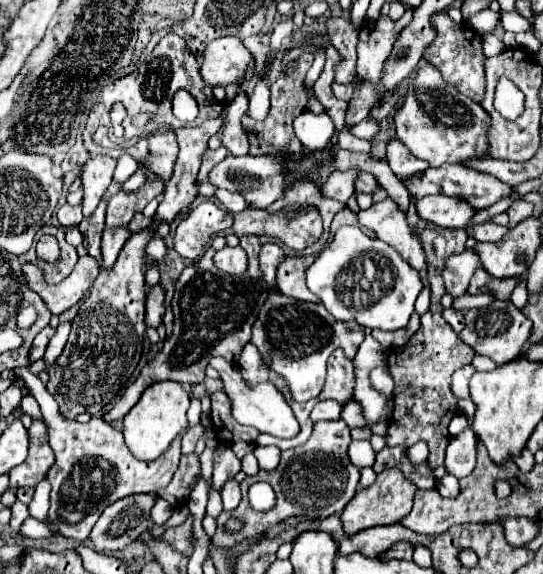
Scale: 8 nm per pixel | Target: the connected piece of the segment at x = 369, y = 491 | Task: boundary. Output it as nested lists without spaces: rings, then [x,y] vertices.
[[[386,469],[386,471],[382,471],[370,487],[360,489],[350,499],[350,505],[346,505],[344,513],[340,515],[346,535],[354,535],[354,533],[358,533],[362,529],[376,527],[376,525],[400,523],[406,517],[406,513],[410,513],[410,509],[412,509],[414,493],[416,493],[416,485],[410,479],[406,479],[400,469]]]

